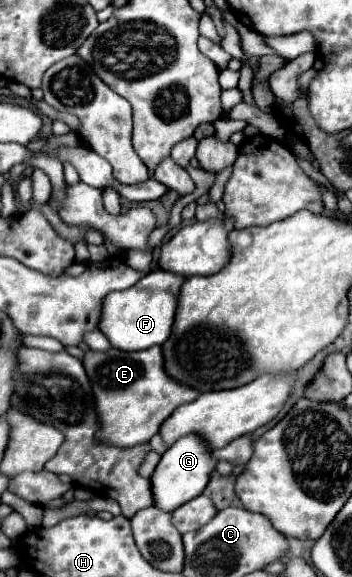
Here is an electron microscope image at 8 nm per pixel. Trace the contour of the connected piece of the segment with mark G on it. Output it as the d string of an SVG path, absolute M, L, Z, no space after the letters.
M195 435L181 437L175 445L167 449L167 453L161 455L161 461L155 467L155 473L151 477L151 493L155 497L155 507L171 513L179 505L201 495L213 469L215 469L215 461L211 459L211 453L201 441L201 437L195 437Z

